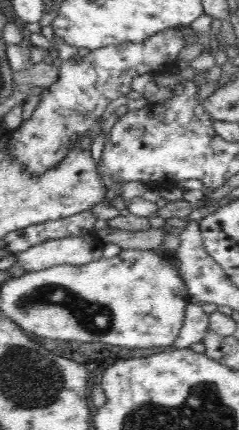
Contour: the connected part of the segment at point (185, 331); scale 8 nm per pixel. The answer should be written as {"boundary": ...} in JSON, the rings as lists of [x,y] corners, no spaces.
{"boundary":[[[188,301],[183,327],[174,341],[173,348],[185,349],[191,347],[193,343],[203,342],[209,329],[208,320],[209,315],[201,306]]]}

